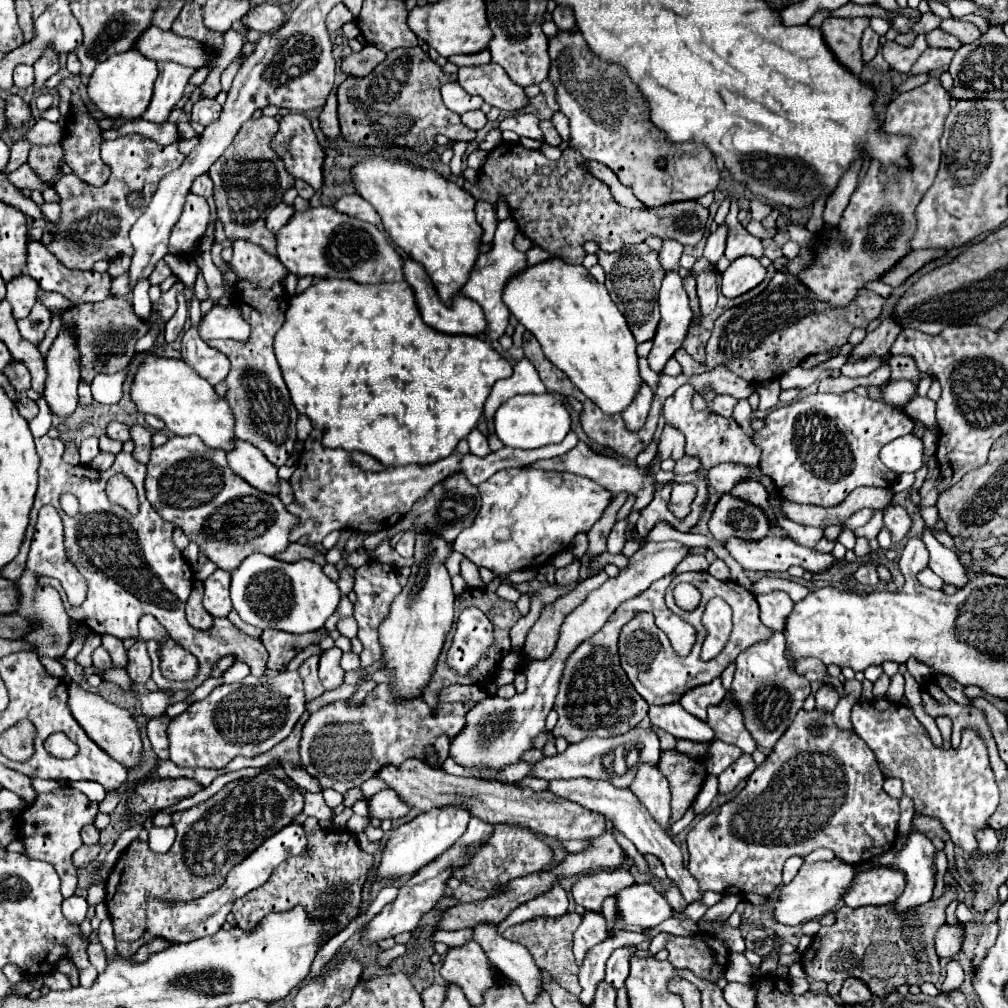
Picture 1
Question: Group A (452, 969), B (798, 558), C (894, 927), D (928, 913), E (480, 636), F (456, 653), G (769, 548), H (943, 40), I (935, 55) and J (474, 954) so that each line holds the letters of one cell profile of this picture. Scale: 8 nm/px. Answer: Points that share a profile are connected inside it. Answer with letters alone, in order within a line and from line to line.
A J
B G
C D
E F
H
I

